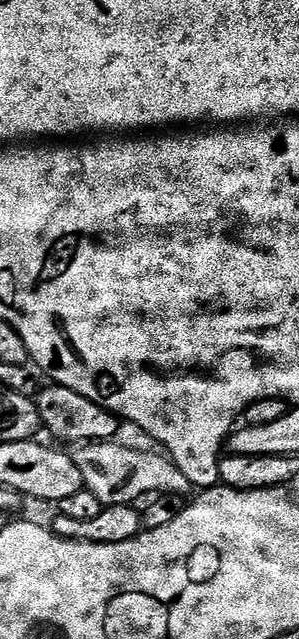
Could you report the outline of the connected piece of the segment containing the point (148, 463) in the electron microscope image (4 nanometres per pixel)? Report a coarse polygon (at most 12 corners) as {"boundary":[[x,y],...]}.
{"boundary":[[87,443],[73,453],[104,507],[193,486],[162,452]]}

